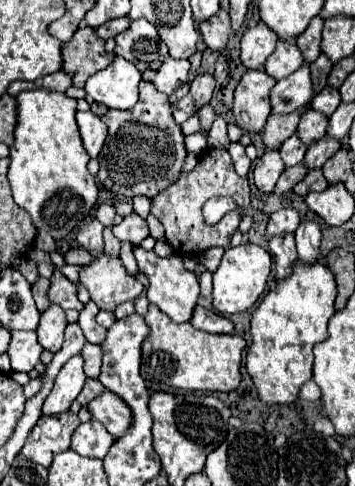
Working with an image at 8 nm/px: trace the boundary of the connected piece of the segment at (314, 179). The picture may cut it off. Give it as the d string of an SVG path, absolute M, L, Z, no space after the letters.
M319 169L317 171L309 171L305 175L305 179L301 183L297 183L297 187L293 187L293 191L297 195L303 195L303 197L307 193L311 193L311 191L323 191L323 189L327 189L327 183L325 183L325 177L321 175Z

